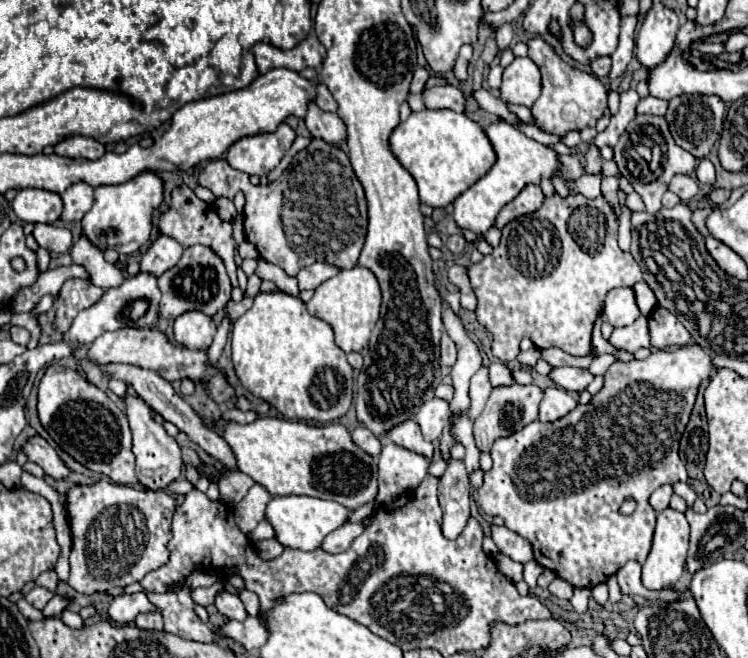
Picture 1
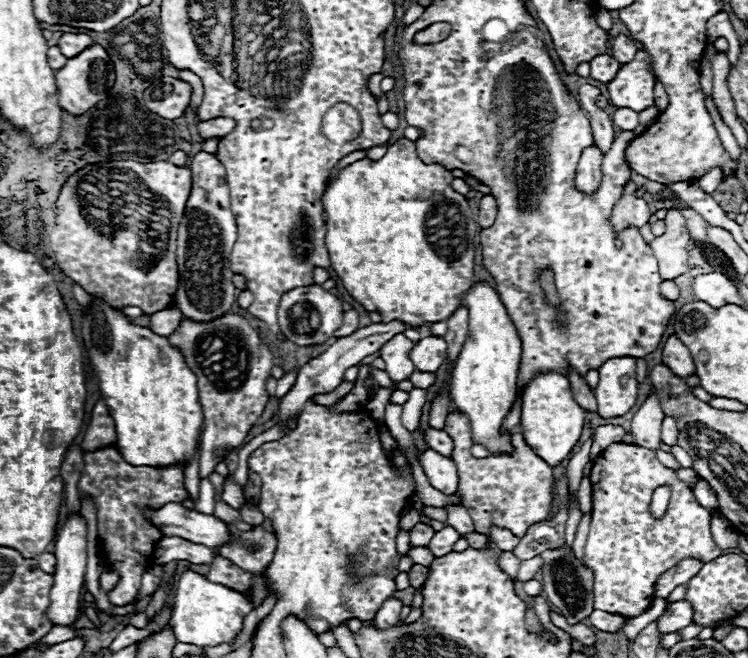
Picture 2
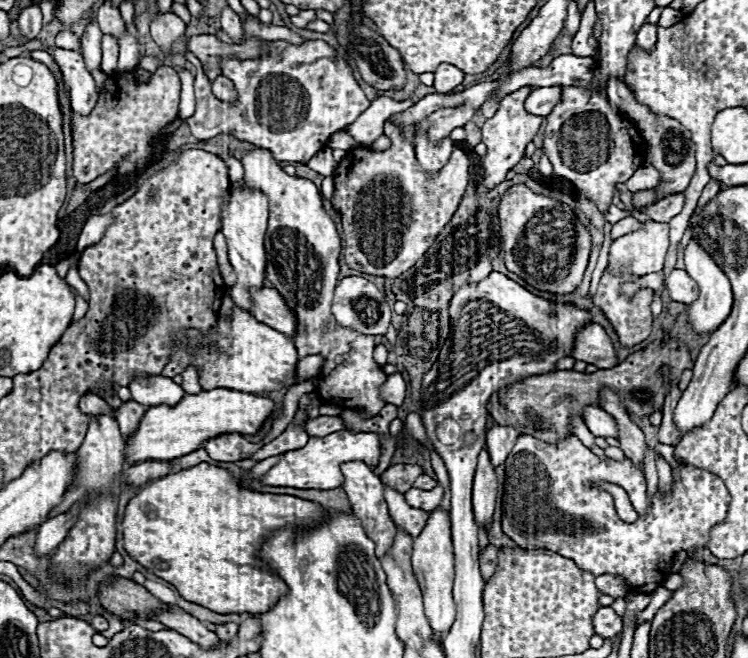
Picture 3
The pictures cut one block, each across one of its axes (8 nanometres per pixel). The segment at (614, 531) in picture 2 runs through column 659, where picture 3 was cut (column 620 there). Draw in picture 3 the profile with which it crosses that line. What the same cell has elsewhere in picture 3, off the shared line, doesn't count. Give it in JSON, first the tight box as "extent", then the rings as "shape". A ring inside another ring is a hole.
{"extent":[504,436,732,594],"shape":[[[520,436],[504,466],[504,534],[524,550],[558,552],[592,576],[616,574],[626,582],[628,594],[650,594],[662,586],[670,574],[670,562],[680,550],[692,554],[708,548],[710,530],[726,520],[732,500],[716,474],[688,464],[672,468],[674,482],[666,496],[656,492],[650,498],[644,472],[630,458],[600,460],[576,436],[566,436],[556,444]],[[592,482],[622,486],[638,512],[638,520],[630,524],[620,520],[614,498]]]}

